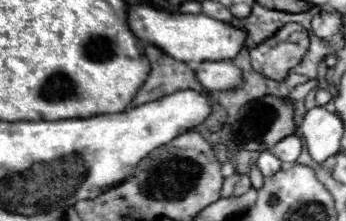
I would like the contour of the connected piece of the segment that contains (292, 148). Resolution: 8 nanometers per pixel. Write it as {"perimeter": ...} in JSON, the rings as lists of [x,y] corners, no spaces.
{"perimeter":[[[288,135],[282,141],[278,141],[272,149],[270,149],[280,161],[288,161],[294,163],[302,151],[302,141],[298,135]]]}

